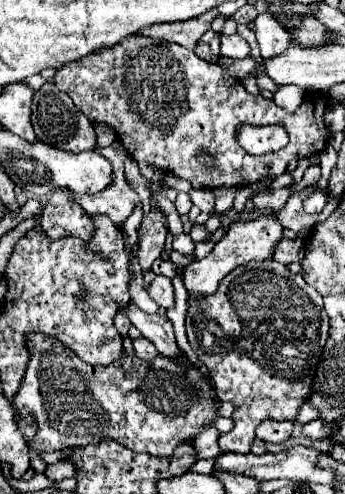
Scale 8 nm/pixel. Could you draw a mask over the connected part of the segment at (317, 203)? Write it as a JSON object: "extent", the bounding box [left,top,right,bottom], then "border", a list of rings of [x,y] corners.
{"extent":[303,192,328,214],"border":[[[314,192],[314,196],[306,198],[303,202],[303,207],[306,213],[316,214],[316,212],[322,212],[322,208],[326,206],[328,198],[322,194],[322,192]]]}

